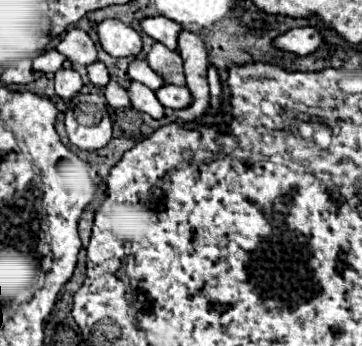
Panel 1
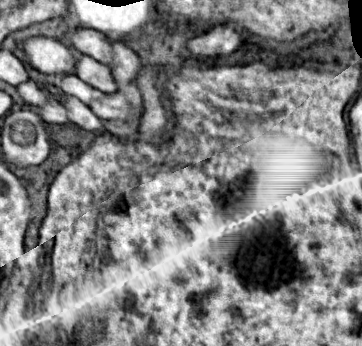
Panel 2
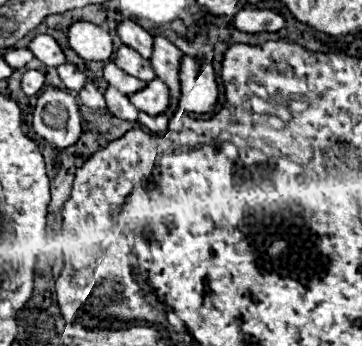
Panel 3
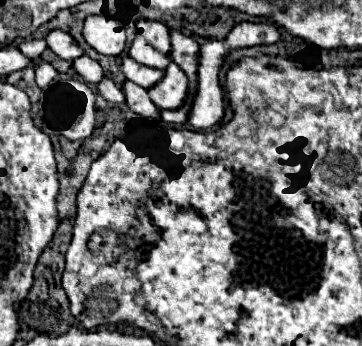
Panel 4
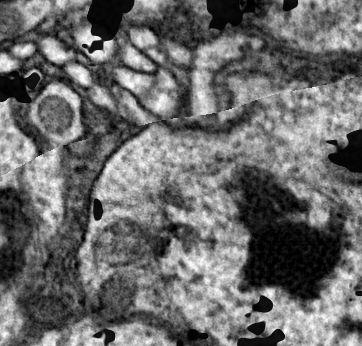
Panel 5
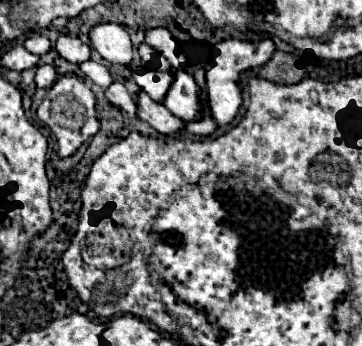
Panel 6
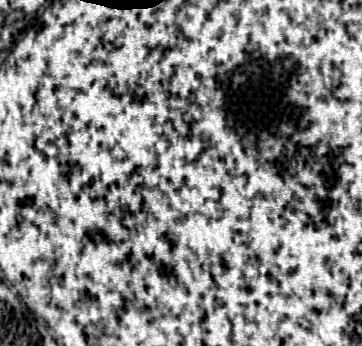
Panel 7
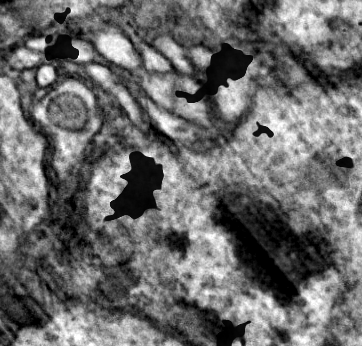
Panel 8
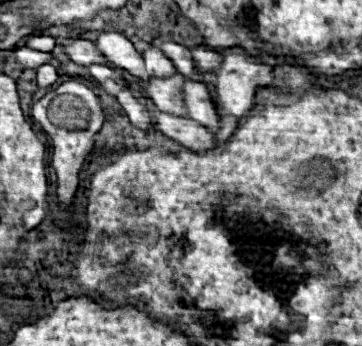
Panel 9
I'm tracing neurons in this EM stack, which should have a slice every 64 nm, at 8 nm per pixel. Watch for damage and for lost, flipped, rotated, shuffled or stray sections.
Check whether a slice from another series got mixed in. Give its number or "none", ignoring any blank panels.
7

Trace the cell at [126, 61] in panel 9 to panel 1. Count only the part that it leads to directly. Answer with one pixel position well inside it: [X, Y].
[119, 40]

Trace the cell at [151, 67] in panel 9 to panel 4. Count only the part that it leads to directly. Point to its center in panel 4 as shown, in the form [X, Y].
[141, 51]

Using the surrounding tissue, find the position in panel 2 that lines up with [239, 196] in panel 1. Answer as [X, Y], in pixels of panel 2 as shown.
[197, 188]

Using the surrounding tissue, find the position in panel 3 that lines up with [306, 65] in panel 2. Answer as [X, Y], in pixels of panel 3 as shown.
[354, 47]

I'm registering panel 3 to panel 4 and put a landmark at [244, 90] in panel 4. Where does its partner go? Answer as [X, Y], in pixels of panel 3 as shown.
[243, 80]

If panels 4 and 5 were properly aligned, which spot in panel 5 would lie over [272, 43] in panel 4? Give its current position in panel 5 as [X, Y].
[259, 46]

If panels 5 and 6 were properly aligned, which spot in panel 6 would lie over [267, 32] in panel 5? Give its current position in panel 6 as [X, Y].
[280, 29]

